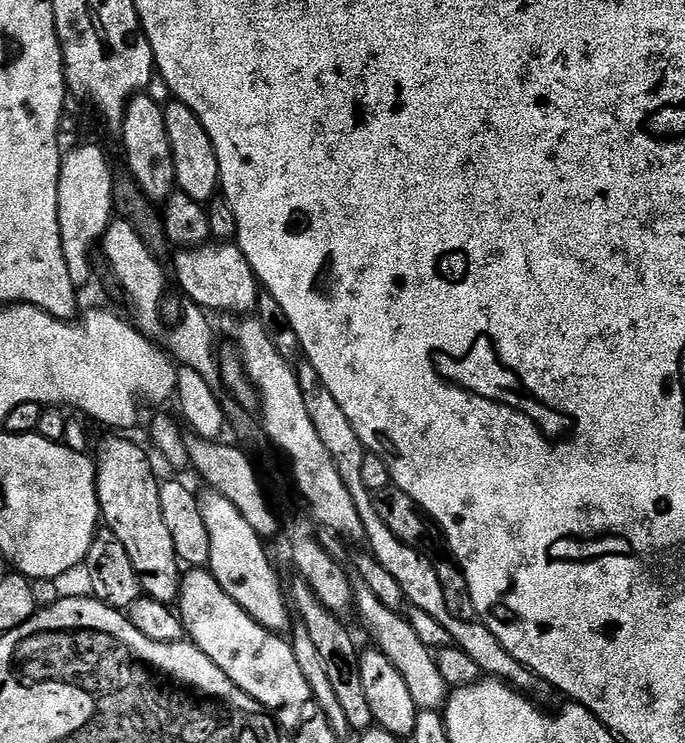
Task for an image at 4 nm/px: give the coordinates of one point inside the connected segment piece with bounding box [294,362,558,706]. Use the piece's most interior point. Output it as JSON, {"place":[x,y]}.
{"place":[421,585]}

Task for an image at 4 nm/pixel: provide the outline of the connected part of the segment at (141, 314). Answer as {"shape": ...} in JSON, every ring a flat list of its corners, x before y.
{"shape":[[116,218,108,225,102,237,102,248,104,244,104,256,112,267,111,275,124,290,124,295,136,307,137,320,135,327,146,336,155,337,156,331,162,325,160,305,166,299,164,293,164,272,161,261,157,260,152,252,144,245,142,238,134,234,134,229,125,224,123,220]]}

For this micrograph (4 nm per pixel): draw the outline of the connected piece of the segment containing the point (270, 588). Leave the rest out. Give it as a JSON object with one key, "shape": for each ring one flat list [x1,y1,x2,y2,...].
{"shape":[[208,490,205,496,199,497,200,509,202,510,202,522,206,522,206,534,210,534,210,558,206,568,217,580,218,585,226,592,254,620,267,631,284,634,292,627,293,617,290,615,290,604,286,599,286,592,280,589,280,580,276,577,276,572,272,569,272,564,268,561,268,552,265,541,260,539,258,534,254,534,250,522,238,514,238,510,222,494]]}

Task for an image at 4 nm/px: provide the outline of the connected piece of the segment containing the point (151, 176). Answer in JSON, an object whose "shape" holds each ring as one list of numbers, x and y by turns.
{"shape":[[146,94,133,96,124,111,124,122,118,129,118,135,124,139,124,156,128,159,129,168,127,171,138,182,146,198,153,202,167,200,176,188,176,175,161,104]]}

